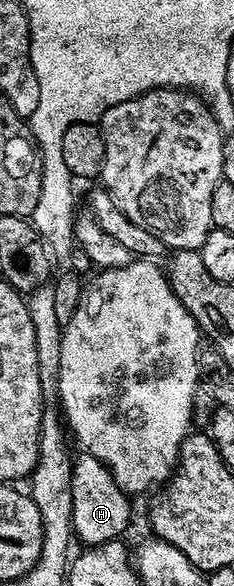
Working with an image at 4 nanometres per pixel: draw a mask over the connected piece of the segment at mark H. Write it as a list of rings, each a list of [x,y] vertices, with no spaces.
[[[85,450],[79,451],[79,453],[79,456],[77,453],[77,455],[73,457],[71,472],[71,526],[73,528],[73,535],[76,537],[77,543],[82,543],[82,546],[93,546],[95,544],[103,544],[109,540],[117,540],[123,535],[121,532],[130,524],[131,497],[119,484],[117,484],[109,468],[106,467],[106,464],[100,462],[100,458],[96,458]]]

